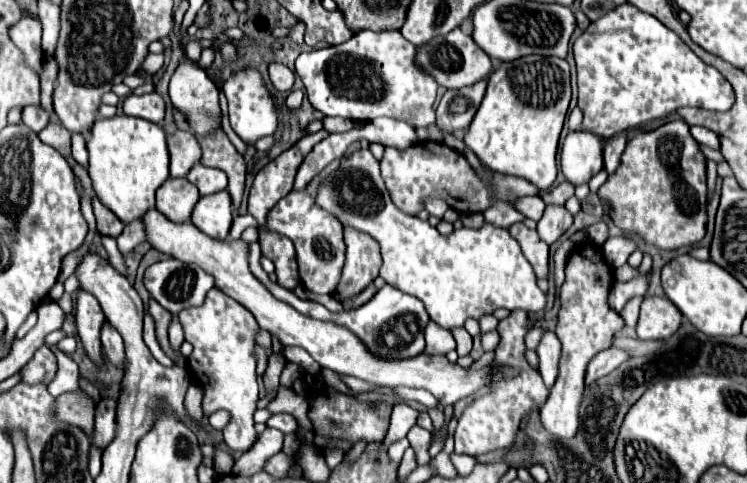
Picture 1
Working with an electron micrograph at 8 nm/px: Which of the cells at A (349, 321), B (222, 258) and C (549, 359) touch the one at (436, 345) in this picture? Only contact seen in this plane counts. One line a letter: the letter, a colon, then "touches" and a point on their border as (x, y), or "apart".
A: touches (423, 335)
B: touches (434, 354)
C: apart

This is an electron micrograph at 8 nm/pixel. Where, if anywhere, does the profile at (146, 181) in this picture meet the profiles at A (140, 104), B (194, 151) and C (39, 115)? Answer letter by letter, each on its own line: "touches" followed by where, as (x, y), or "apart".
A: touches (142, 118)
B: touches (169, 157)
C: apart

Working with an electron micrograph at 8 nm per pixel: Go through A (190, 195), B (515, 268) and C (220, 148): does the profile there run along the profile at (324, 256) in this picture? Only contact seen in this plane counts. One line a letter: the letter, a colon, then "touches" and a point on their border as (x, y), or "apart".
A: apart
B: touches (317, 192)
C: apart

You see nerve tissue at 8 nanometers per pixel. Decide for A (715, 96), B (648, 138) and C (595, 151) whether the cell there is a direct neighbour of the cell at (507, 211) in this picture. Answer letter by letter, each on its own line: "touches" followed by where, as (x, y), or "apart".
A: apart
B: apart
C: apart

